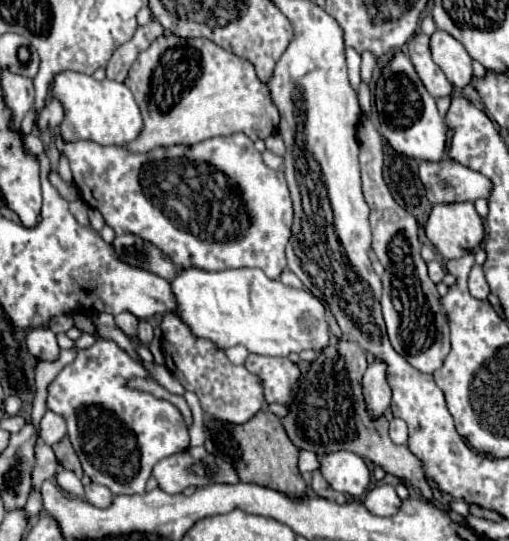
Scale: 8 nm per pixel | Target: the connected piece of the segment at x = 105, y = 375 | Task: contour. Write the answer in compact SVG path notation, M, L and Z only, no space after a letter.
M98 338L92 348L78 350L78 358L58 372L58 376L48 386L48 398L46 398L48 410L60 414L66 420L68 436L80 458L84 474L88 474L94 484L108 486L116 496L144 494L146 480L152 476L154 464L176 452L184 452L190 442L188 428L182 420L180 410L166 400L154 398L152 394L130 390L126 386L126 380L130 376L146 378L148 372L142 368L142 364L138 364L124 350L120 350L112 340Z

